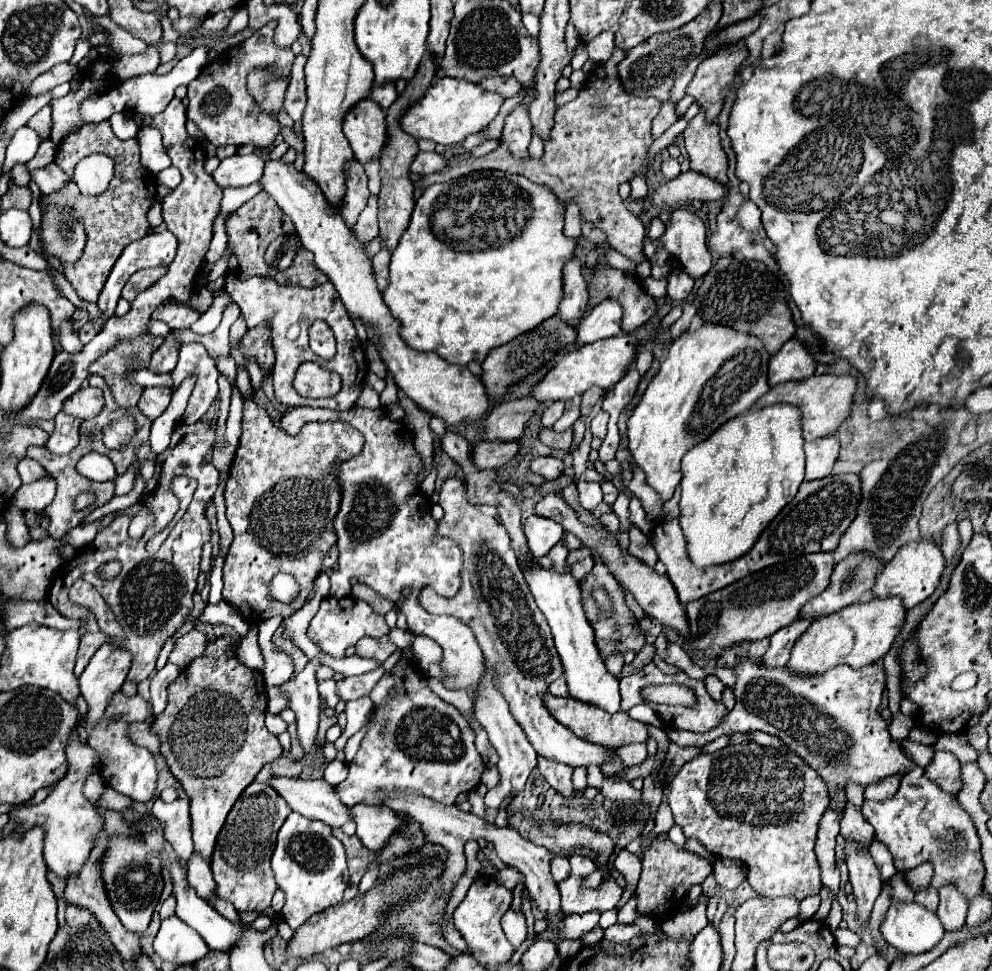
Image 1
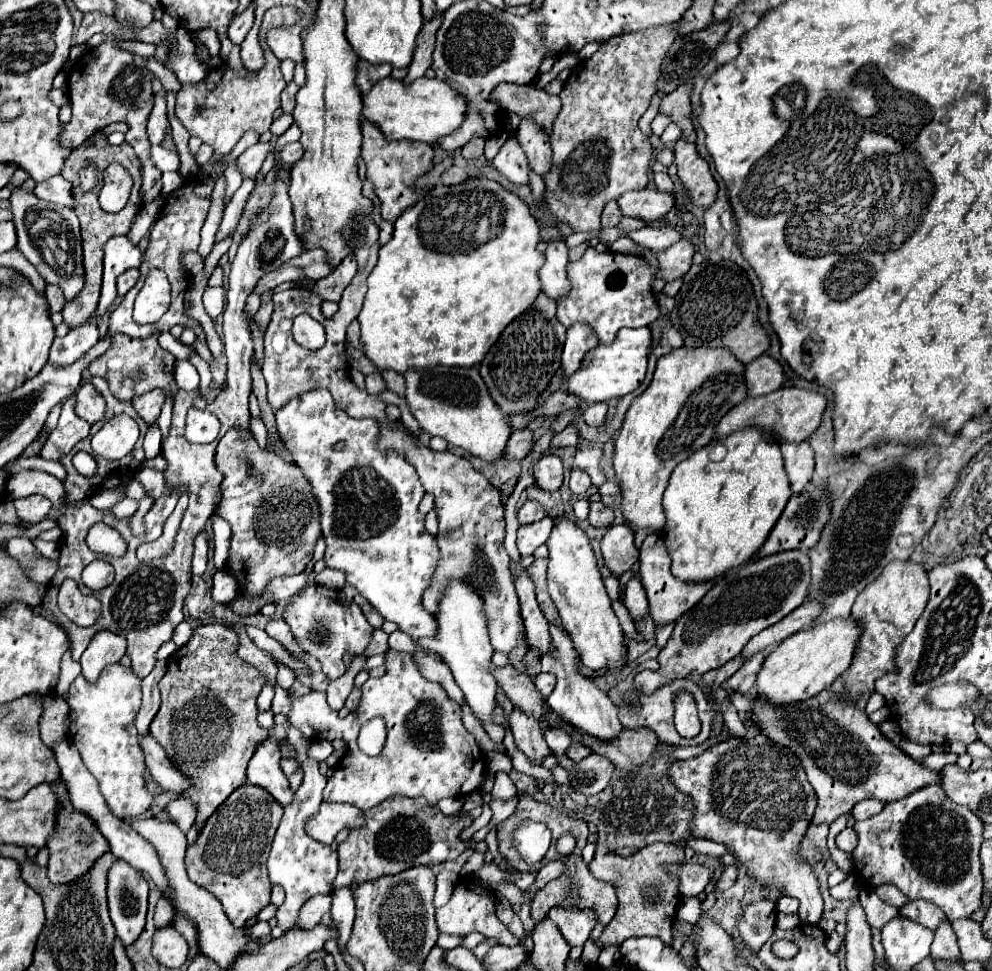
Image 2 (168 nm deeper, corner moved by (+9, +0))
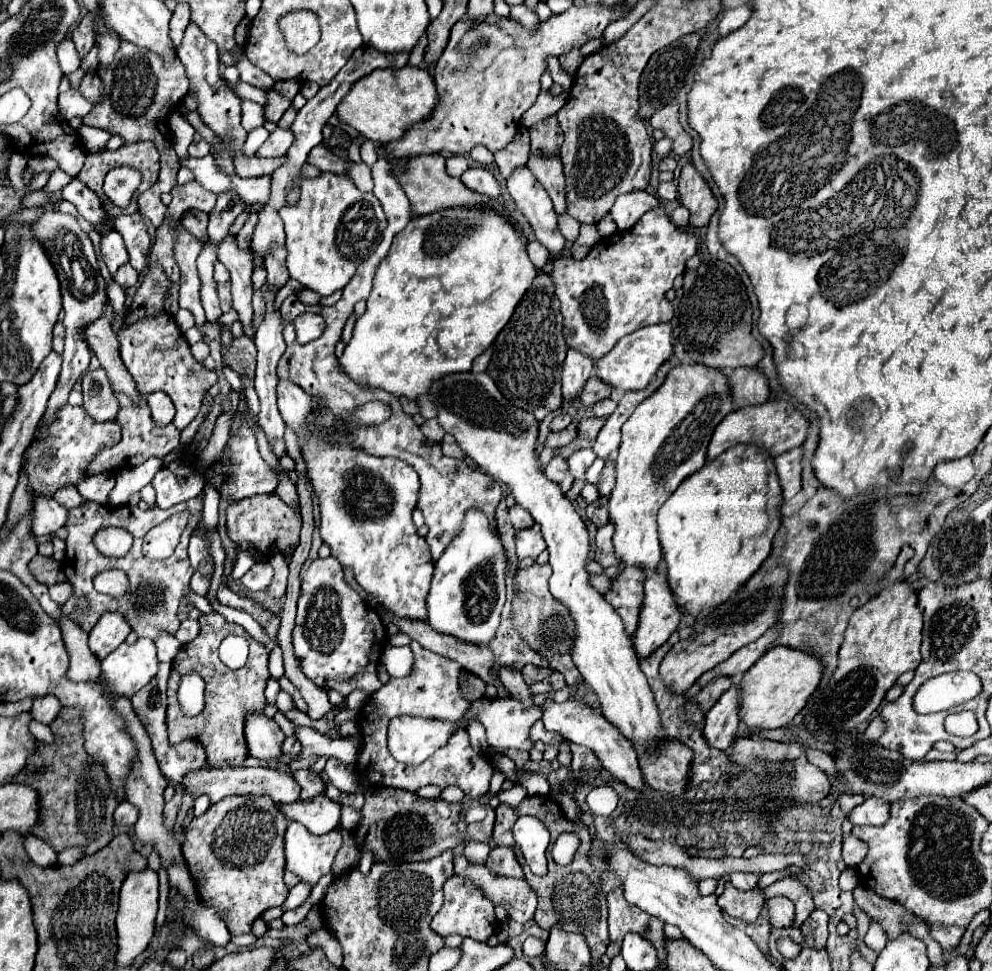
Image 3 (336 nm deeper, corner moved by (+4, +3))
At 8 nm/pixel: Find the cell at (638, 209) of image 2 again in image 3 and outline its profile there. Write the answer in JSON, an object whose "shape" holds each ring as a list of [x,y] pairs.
{"shape":[[[637,190],[637,192],[629,192],[629,194],[623,194],[621,198],[617,198],[617,202],[611,208],[611,216],[619,230],[627,230],[627,228],[635,226],[635,222],[645,212],[649,212],[651,208],[657,208],[657,206],[659,206],[657,196],[653,196],[645,190],[641,190],[641,192]]]}

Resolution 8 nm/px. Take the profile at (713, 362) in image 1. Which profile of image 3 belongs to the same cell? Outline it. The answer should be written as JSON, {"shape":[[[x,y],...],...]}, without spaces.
{"shape":[[[677,364],[667,374],[665,382],[649,396],[623,426],[621,446],[615,458],[617,482],[609,496],[609,512],[615,524],[615,552],[629,566],[645,566],[655,570],[661,562],[661,542],[657,538],[657,510],[675,492],[675,488],[689,474],[697,472],[707,460],[707,446],[717,424],[733,410],[733,390],[729,390],[729,378],[721,368],[701,364]]]}

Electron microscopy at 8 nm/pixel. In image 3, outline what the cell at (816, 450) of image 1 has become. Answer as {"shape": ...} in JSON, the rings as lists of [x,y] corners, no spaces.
{"shape":[[[793,448],[787,454],[775,456],[775,466],[777,474],[783,486],[783,496],[785,500],[793,498],[801,490],[801,458],[803,458],[803,448]]]}

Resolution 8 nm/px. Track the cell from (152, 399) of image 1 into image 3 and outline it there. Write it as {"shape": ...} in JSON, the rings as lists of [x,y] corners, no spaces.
{"shape":[[[153,392],[147,396],[147,404],[151,408],[151,416],[153,416],[153,422],[157,426],[165,426],[173,420],[175,416],[175,410],[173,410],[173,402],[171,398],[165,394],[165,392]]]}

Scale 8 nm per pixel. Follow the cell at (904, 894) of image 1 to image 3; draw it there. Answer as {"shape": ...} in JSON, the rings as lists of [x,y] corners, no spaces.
{"shape":[[[871,922],[869,930],[867,930],[867,936],[865,936],[865,944],[879,952],[885,946],[885,942],[887,942],[885,930],[881,930],[881,926],[877,926],[877,922]]]}

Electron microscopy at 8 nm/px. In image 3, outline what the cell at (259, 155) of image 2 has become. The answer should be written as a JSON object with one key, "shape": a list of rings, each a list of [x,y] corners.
{"shape":[[[277,128],[261,144],[261,148],[255,152],[255,156],[257,158],[279,158],[279,156],[283,156],[287,152],[287,148],[291,146],[291,142],[293,142],[293,132]]]}

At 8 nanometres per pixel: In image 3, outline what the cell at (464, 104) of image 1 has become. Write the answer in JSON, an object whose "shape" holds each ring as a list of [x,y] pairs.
{"shape":[[[403,66],[397,70],[375,70],[369,76],[361,78],[357,84],[353,84],[349,94],[337,106],[337,114],[341,122],[349,124],[365,138],[373,142],[393,142],[399,140],[407,128],[425,122],[439,104],[441,98],[437,94],[435,80],[427,72],[427,68]]]}

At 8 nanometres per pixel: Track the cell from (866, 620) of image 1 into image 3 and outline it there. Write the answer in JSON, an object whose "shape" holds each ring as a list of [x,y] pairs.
{"shape":[[[789,646],[771,648],[741,680],[741,718],[751,730],[787,726],[805,708],[809,696],[819,686],[823,672],[825,666],[821,666],[821,658],[813,658],[813,654],[789,650]]]}

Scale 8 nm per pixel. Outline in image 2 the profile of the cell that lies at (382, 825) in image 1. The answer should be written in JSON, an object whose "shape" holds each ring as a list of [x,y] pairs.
{"shape":[[[322,803],[320,811],[306,821],[306,833],[320,843],[334,843],[334,837],[344,827],[362,825],[362,811],[344,803]]]}

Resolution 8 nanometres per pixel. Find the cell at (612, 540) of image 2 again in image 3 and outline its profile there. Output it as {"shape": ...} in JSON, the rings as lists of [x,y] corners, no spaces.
{"shape":[[[609,522],[605,526],[599,528],[597,532],[597,540],[595,540],[595,560],[603,566],[621,566],[621,560],[615,558],[615,546],[613,546],[613,534],[615,534],[615,526]]]}

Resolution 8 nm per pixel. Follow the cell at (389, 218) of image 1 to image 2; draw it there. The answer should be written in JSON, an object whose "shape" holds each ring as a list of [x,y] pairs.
{"shape":[[[436,13],[428,23],[422,25],[420,33],[418,33],[418,41],[416,41],[416,51],[414,51],[414,59],[408,67],[408,75],[404,77],[404,83],[410,85],[414,79],[422,77],[426,73],[426,69],[432,65],[432,53],[434,53],[434,43],[436,43],[436,31],[442,23],[442,13]]]}

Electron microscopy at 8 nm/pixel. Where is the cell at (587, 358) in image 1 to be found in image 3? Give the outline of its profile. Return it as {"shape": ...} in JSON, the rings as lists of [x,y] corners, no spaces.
{"shape":[[[653,324],[645,326],[633,334],[627,334],[617,342],[617,346],[605,354],[601,360],[595,362],[595,372],[597,378],[613,388],[619,390],[641,390],[645,388],[651,378],[655,376],[657,368],[673,354],[671,346],[671,326],[669,324]]]}

